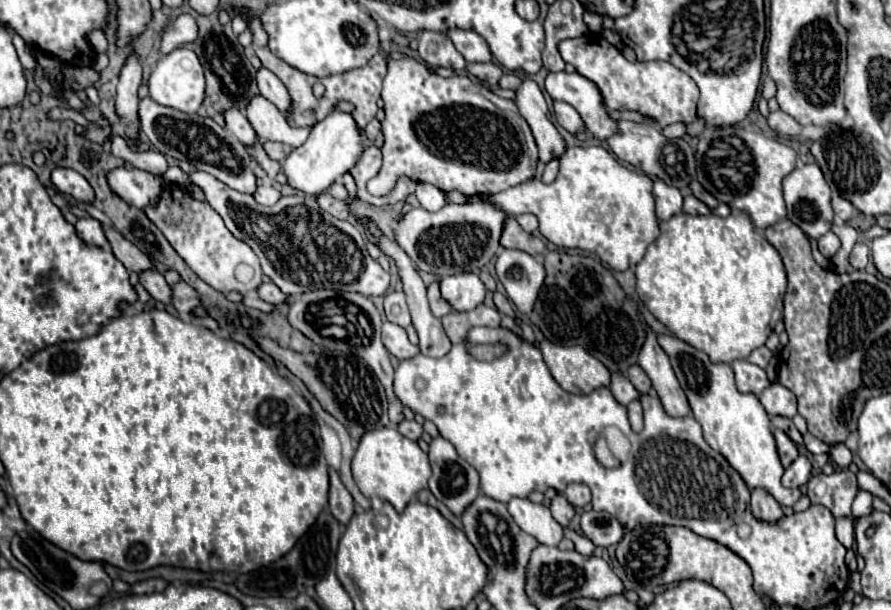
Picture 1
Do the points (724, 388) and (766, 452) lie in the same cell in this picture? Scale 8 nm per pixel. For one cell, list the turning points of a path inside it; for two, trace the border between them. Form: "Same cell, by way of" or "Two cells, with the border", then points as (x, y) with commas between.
Same cell, by way of (742, 424)

